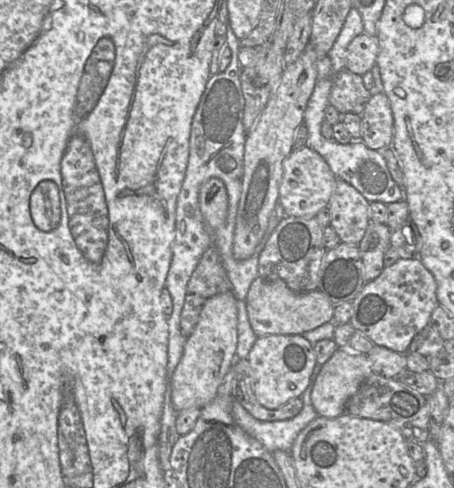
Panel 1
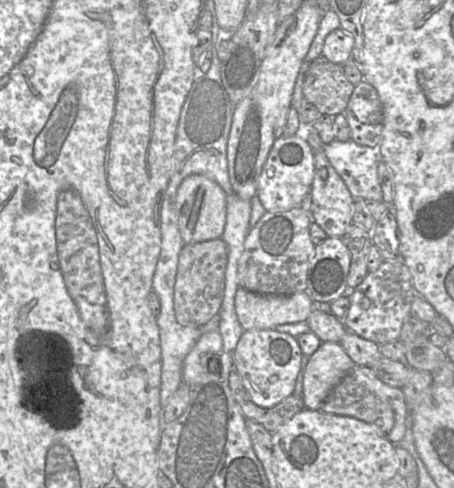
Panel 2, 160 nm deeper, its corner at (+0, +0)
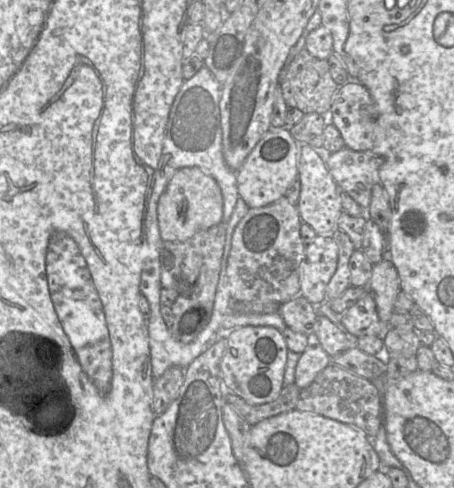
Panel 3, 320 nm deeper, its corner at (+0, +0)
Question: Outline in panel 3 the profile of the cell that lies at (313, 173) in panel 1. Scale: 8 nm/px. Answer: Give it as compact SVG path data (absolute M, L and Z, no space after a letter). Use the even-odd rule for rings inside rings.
M271 127L236 171L239 197L250 208L263 207L286 197L288 189L298 179L300 147L287 128Z

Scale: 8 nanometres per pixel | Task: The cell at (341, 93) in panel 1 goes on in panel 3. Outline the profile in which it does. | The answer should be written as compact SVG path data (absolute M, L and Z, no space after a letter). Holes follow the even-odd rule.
M303 49L291 62L285 65L279 78L279 88L290 108L297 108L304 114L318 113L328 118L339 85L331 76L328 61L317 59L306 49Z

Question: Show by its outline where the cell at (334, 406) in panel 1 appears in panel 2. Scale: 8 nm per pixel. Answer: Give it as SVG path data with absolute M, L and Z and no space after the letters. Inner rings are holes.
M322 342L308 360L303 378L305 409L320 411L333 388L356 364L340 343Z

